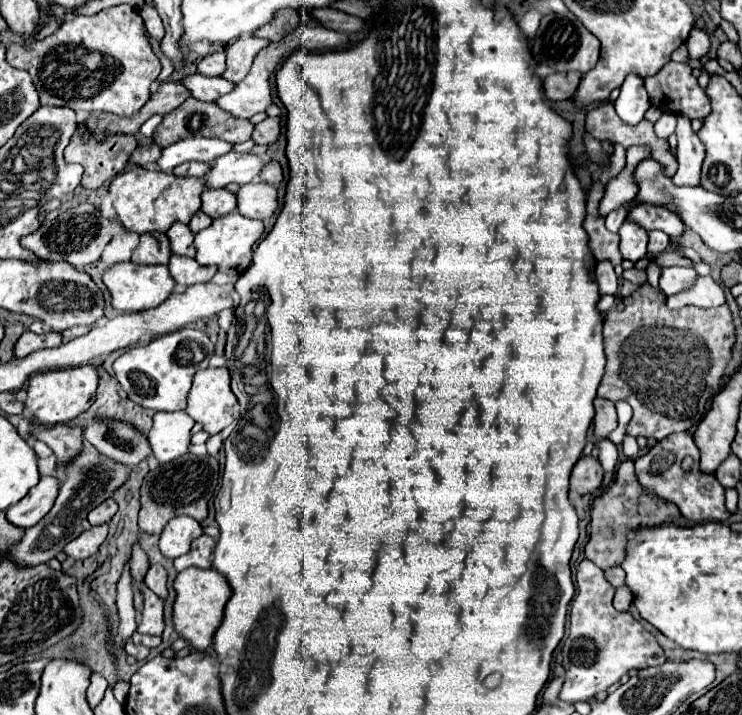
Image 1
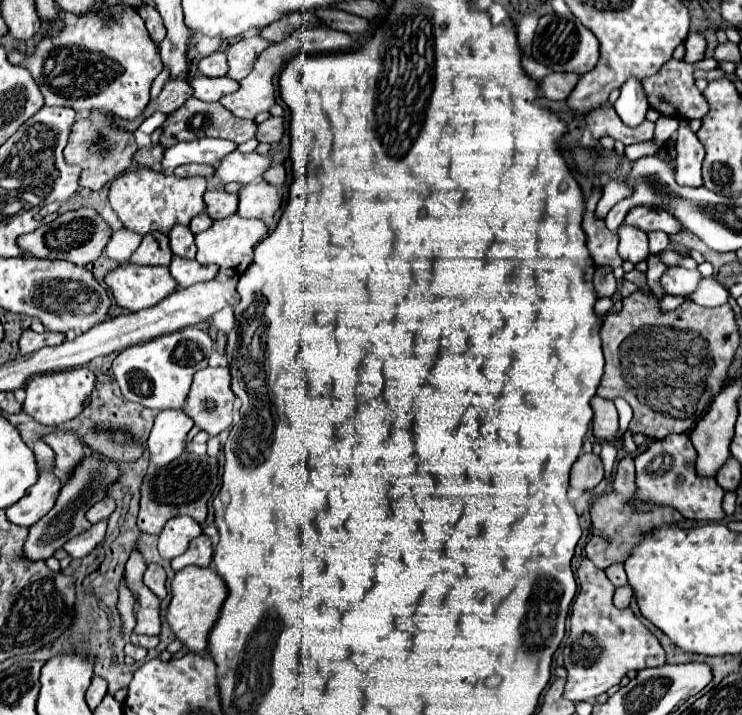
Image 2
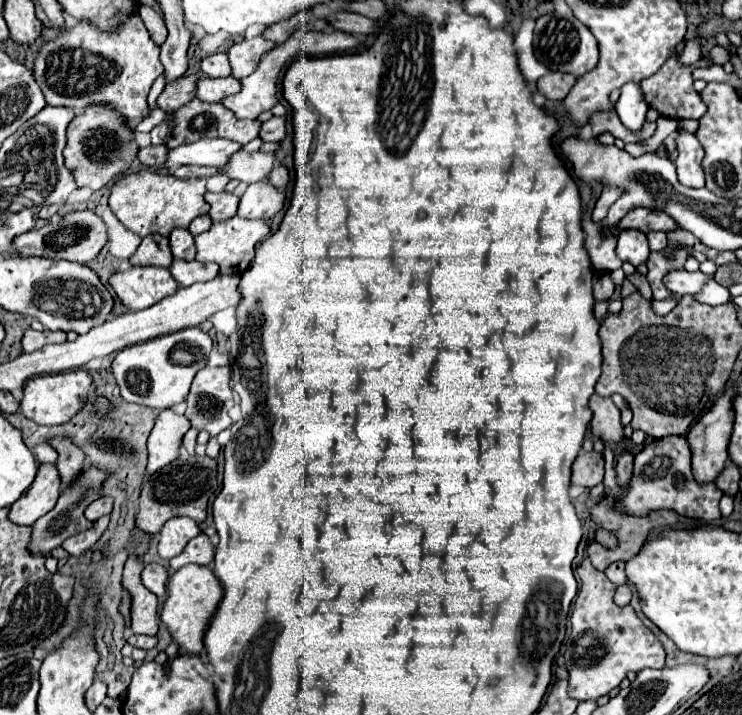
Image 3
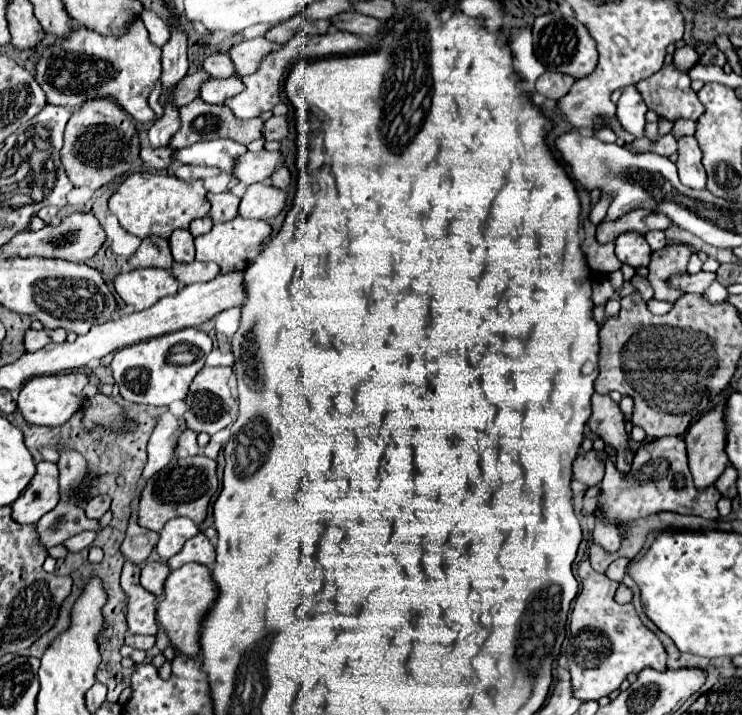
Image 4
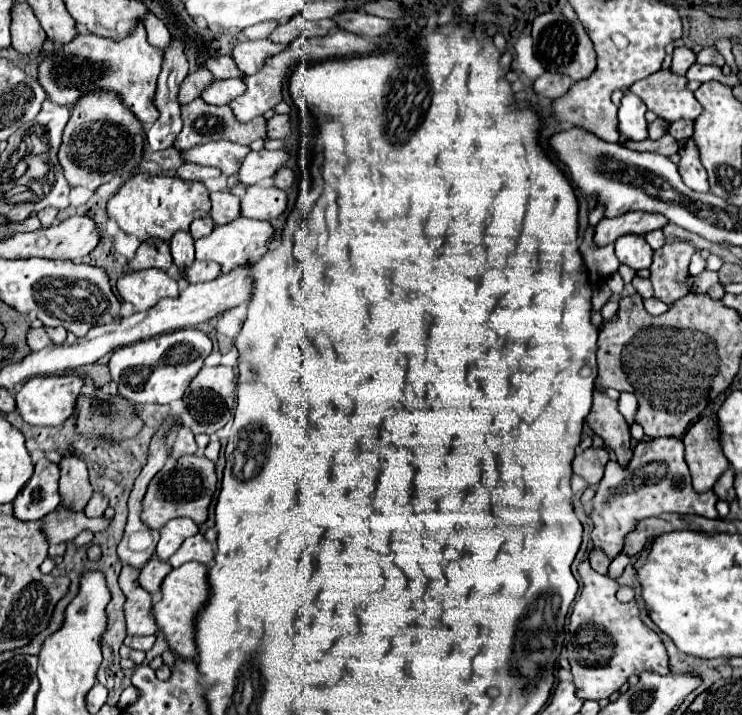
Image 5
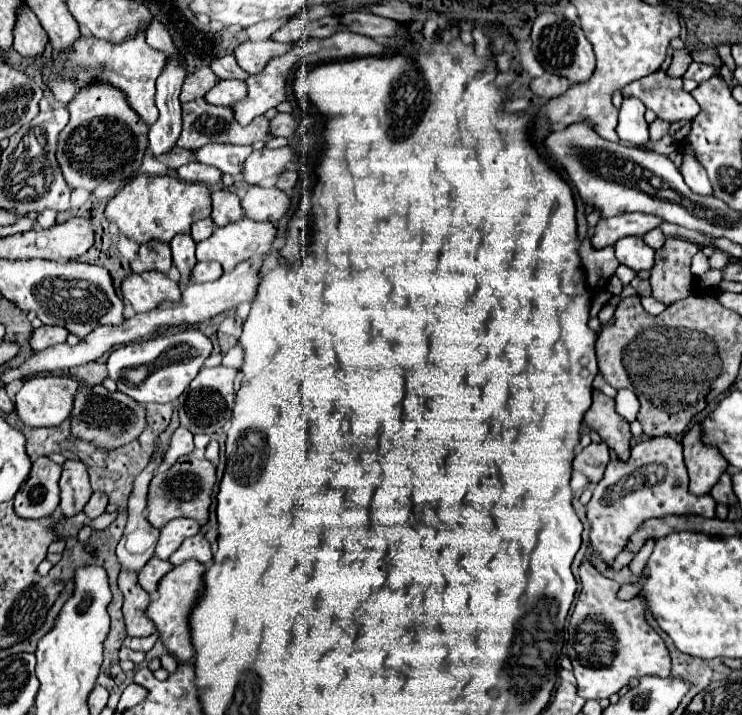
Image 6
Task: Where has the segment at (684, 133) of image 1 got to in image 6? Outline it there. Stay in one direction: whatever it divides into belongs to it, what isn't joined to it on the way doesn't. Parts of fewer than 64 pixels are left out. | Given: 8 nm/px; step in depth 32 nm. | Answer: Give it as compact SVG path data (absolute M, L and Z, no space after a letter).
M688 146L682 148L682 154L684 154L684 164L682 164L680 174L684 176L684 182L690 186L692 192L702 194L702 196L710 196L712 186L710 186L710 180L706 176L706 170L694 160L694 156L692 156Z

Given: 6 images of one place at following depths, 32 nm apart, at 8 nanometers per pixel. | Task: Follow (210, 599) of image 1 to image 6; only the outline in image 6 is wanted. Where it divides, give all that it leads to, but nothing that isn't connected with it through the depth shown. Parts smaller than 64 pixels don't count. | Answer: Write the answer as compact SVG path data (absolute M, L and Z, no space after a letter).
M188 560L188 562L182 562L180 566L174 566L160 580L158 590L156 590L158 596L154 600L150 600L150 604L146 608L146 616L148 616L148 620L154 622L156 630L160 632L160 640L164 642L164 648L178 662L188 662L194 656L194 648L190 642L190 630L188 630L188 608L194 604L194 600L198 598L198 594L202 590L204 570L206 570L206 566L196 560Z

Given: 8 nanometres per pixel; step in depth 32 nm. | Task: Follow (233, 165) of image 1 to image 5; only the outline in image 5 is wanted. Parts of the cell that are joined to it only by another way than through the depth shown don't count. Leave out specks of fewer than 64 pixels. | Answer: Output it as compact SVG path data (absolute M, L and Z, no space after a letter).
M258 150L258 152L250 152L244 158L244 164L240 166L238 178L244 184L258 184L264 178L274 176L280 168L284 168L290 160L290 152L288 150Z

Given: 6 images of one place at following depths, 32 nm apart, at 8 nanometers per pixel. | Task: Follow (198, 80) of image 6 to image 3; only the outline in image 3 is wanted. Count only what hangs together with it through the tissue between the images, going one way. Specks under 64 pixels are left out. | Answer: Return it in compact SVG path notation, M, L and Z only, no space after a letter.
M204 74L184 76L172 84L166 84L164 92L158 98L158 106L168 112L168 110L176 110L176 108L182 108L184 104L188 104L188 100L192 100L196 94L196 84L200 78L204 78Z

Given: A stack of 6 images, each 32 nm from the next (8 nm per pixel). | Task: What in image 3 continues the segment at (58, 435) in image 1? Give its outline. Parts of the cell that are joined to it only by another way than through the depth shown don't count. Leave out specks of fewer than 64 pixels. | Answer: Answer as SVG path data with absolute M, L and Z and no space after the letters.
M60 438L52 440L52 448L56 448L56 452L58 452L56 468L60 472L60 482L62 482L62 490L64 490L64 488L68 488L68 484L72 480L76 480L80 470L84 470L86 458L74 444L68 444L68 440L60 440Z

